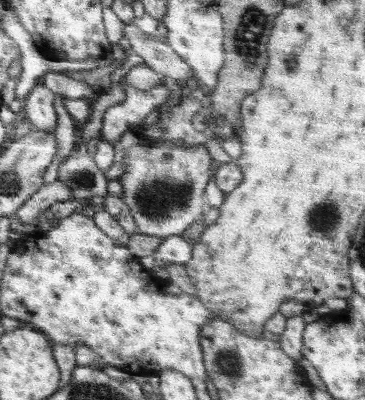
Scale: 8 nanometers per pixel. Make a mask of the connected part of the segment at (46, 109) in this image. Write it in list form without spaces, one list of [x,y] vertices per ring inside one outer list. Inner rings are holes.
[[[41,81],[29,91],[23,99],[22,118],[34,124],[36,129],[51,133],[58,124],[58,111],[55,110],[56,94]]]

